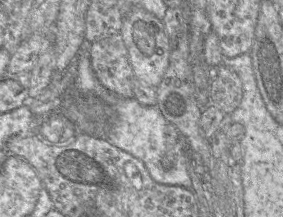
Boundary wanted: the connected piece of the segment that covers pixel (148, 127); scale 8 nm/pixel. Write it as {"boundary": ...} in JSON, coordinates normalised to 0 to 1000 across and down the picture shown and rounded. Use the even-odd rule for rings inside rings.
{"boundary":[[[307,212],[286,226],[261,286],[269,290],[272,355],[258,424],[290,442],[350,452],[399,516],[399,553],[378,622],[353,636],[371,636],[389,664],[498,737],[548,839],[647,862],[678,880],[678,834],[664,797],[671,691],[661,677],[661,650],[650,636],[650,645],[633,645],[611,682],[590,673],[583,594],[597,562],[562,498],[555,488],[505,488],[473,447],[442,452],[420,442],[360,396],[329,332]],[[590,696],[611,696],[618,714],[615,770],[597,788],[580,783],[569,765],[569,733]]]}

